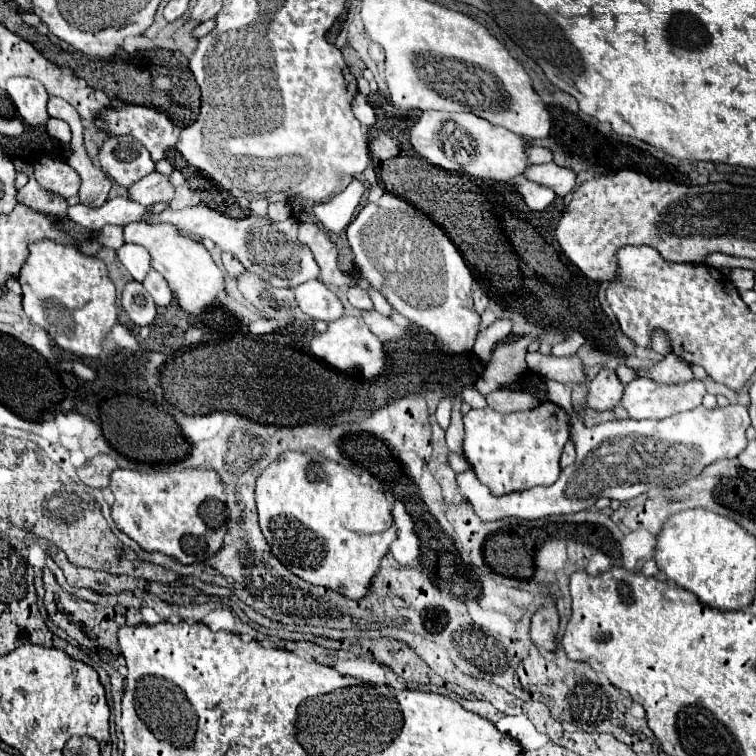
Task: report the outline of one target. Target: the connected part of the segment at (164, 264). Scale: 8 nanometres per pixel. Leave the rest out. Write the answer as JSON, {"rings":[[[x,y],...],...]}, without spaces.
{"rings":[[[146,221],[128,223],[124,227],[124,241],[142,245],[150,253],[152,267],[164,275],[182,309],[196,315],[216,303],[218,293],[224,289],[222,271],[216,267],[208,249],[200,241],[182,235],[172,223],[146,223]]]}

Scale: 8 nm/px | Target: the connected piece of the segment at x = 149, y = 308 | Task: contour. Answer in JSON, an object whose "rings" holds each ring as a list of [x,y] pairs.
{"rings":[[[138,281],[126,283],[122,291],[122,309],[128,313],[128,317],[138,327],[150,325],[156,317],[156,303],[152,301],[150,293]]]}

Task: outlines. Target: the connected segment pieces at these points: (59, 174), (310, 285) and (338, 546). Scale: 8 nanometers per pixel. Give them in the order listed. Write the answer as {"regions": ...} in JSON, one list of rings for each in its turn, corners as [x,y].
{"regions":[[[[42,157],[34,163],[34,177],[42,189],[60,195],[62,199],[70,199],[78,195],[80,175],[68,163]]],[[[310,279],[302,283],[294,289],[294,293],[298,307],[314,319],[334,321],[342,315],[342,301],[320,279]]],[[[298,451],[282,453],[270,463],[256,481],[256,507],[260,529],[280,563],[300,579],[330,587],[346,597],[360,599],[366,595],[372,575],[380,567],[388,545],[396,539],[392,510],[395,502],[390,491],[380,488],[379,481],[366,469],[356,471],[356,466],[344,467],[322,455],[306,455]]]]}

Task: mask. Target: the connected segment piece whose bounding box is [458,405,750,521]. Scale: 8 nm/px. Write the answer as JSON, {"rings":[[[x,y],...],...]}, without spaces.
{"rings":[[[700,405],[662,421],[624,419],[594,427],[586,427],[572,419],[570,439],[576,445],[576,461],[562,469],[558,481],[550,487],[534,487],[496,497],[474,477],[474,471],[466,471],[458,475],[458,489],[484,521],[496,521],[502,517],[542,519],[548,515],[576,513],[592,507],[598,497],[630,501],[654,487],[676,487],[686,483],[700,475],[706,465],[718,459],[736,457],[744,449],[744,433],[748,425],[750,417],[748,407],[744,405],[726,405],[712,411]]]}

